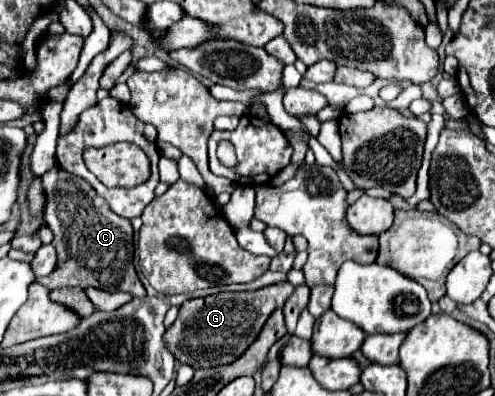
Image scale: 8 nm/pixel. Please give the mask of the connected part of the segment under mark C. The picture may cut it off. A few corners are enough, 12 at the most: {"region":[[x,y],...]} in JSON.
{"region":[[41,175],[47,289],[145,297],[133,227],[81,177]]}

